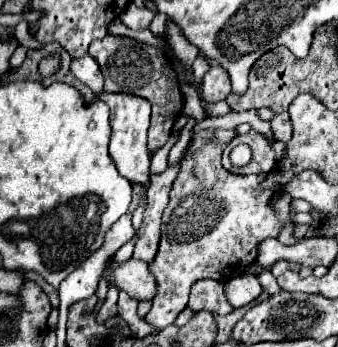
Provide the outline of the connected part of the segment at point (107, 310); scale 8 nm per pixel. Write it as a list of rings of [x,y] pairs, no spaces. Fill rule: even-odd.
[[[110,282],[106,299],[102,303],[102,306],[96,316],[98,324],[104,325],[108,318],[117,315],[118,293],[119,290],[117,286],[113,282]]]

